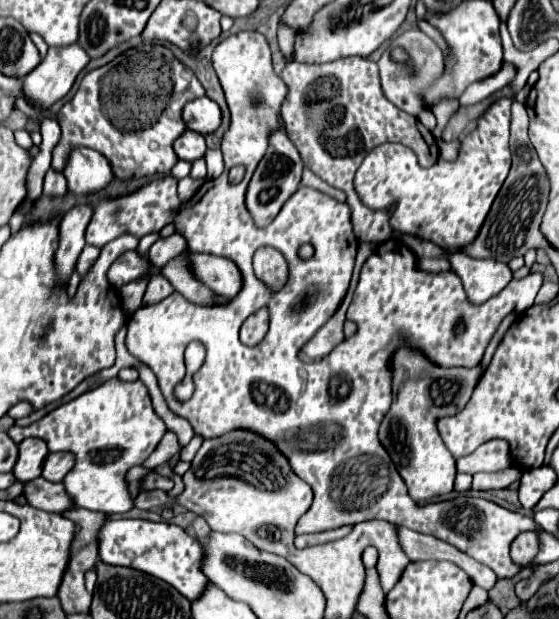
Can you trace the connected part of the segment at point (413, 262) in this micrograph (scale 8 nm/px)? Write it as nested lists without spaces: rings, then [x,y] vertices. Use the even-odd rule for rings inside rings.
[[[239,32],[239,34],[233,34],[233,36],[229,36],[229,38],[225,38],[223,42],[219,42],[217,44],[217,48],[215,48],[215,52],[213,52],[213,68],[215,68],[215,72],[217,72],[217,76],[219,76],[219,80],[221,80],[221,86],[223,86],[223,90],[225,90],[225,98],[227,98],[227,104],[229,104],[229,110],[231,110],[231,126],[229,126],[229,130],[225,132],[225,136],[223,136],[223,142],[221,142],[221,152],[223,152],[223,158],[225,158],[225,166],[227,166],[227,170],[229,168],[233,168],[233,166],[243,166],[245,168],[245,176],[243,176],[243,180],[239,182],[239,184],[231,184],[229,182],[229,178],[227,176],[219,176],[219,178],[215,178],[215,180],[209,180],[207,184],[205,184],[205,194],[201,196],[199,192],[189,200],[189,202],[179,202],[179,198],[177,198],[177,194],[175,194],[175,178],[173,176],[165,176],[165,178],[161,178],[161,180],[155,180],[155,182],[151,182],[151,184],[147,184],[145,188],[141,188],[141,190],[137,190],[135,194],[131,194],[131,196],[123,196],[123,198],[117,198],[117,200],[103,200],[103,202],[99,202],[99,206],[95,208],[95,212],[93,212],[93,218],[91,218],[91,222],[89,222],[89,228],[87,228],[87,234],[85,234],[85,238],[87,238],[87,244],[91,244],[91,246],[97,246],[97,248],[103,248],[107,242],[111,242],[111,240],[115,240],[115,238],[119,238],[121,234],[133,234],[133,236],[137,236],[137,238],[141,238],[141,236],[145,236],[145,234],[151,234],[151,232],[159,232],[161,228],[163,228],[163,224],[169,224],[169,222],[175,222],[175,230],[179,232],[179,234],[183,234],[185,238],[187,238],[187,244],[189,244],[189,250],[193,250],[193,252],[205,252],[205,254],[215,254],[215,256],[223,256],[223,258],[231,258],[237,266],[239,266],[239,270],[243,272],[243,292],[239,292],[239,296],[235,298],[235,300],[231,300],[231,302],[227,302],[227,304],[221,304],[221,306],[213,306],[213,308],[209,308],[209,306],[195,306],[195,304],[191,304],[189,300],[185,300],[185,296],[181,296],[179,292],[173,292],[171,296],[167,296],[165,300],[161,300],[161,302],[157,302],[157,304],[151,304],[151,306],[141,306],[137,312],[133,312],[133,316],[129,318],[129,326],[127,326],[127,340],[125,340],[125,344],[127,344],[127,350],[139,360],[139,362],[143,362],[143,364],[147,364],[153,372],[155,372],[155,376],[157,376],[157,380],[159,380],[159,388],[161,388],[161,392],[163,392],[163,396],[165,396],[165,400],[167,400],[167,404],[169,404],[169,408],[175,412],[175,414],[179,414],[179,416],[185,416],[189,422],[191,422],[191,426],[195,428],[195,432],[197,434],[201,434],[203,438],[213,438],[213,436],[221,436],[221,434],[225,434],[225,432],[229,432],[229,430],[233,430],[233,428],[247,428],[247,430],[255,430],[255,432],[259,432],[261,436],[267,436],[269,440],[273,440],[279,448],[281,448],[281,452],[283,454],[287,454],[289,456],[289,460],[291,460],[291,466],[295,468],[295,474],[299,476],[299,478],[303,478],[307,484],[311,484],[311,488],[313,488],[313,494],[315,494],[315,500],[313,500],[313,506],[301,516],[301,520],[299,520],[299,524],[297,524],[297,534],[311,534],[311,532],[323,532],[323,530],[333,530],[333,528],[339,528],[339,526],[345,526],[345,524],[359,524],[359,522],[365,522],[365,520],[373,520],[373,518],[379,518],[379,520],[387,520],[387,522],[393,522],[393,524],[397,524],[397,526],[405,526],[405,528],[411,528],[411,530],[417,530],[417,532],[423,532],[423,534],[431,534],[431,536],[435,536],[435,538],[439,538],[439,540],[445,540],[445,542],[449,542],[449,544],[453,544],[455,548],[459,548],[461,552],[465,552],[465,554],[469,554],[471,558],[475,558],[475,560],[479,560],[479,562],[483,562],[483,564],[487,564],[493,572],[497,572],[497,576],[499,578],[507,578],[507,576],[513,576],[517,570],[519,570],[519,566],[517,564],[513,564],[511,562],[511,558],[509,558],[509,544],[515,540],[515,536],[517,534],[521,534],[521,532],[525,532],[525,530],[535,530],[537,528],[537,524],[535,524],[535,520],[533,518],[527,518],[527,516],[523,516],[523,514],[519,514],[519,512],[511,512],[511,510],[505,510],[505,508],[501,508],[501,506],[497,506],[495,502],[489,502],[489,500],[483,500],[483,498],[469,498],[469,496],[459,496],[459,498],[455,498],[455,500],[447,500],[447,502],[431,502],[431,504],[425,504],[425,506],[419,506],[419,504],[415,504],[411,498],[409,498],[409,494],[407,494],[407,486],[405,486],[405,482],[401,480],[401,476],[399,476],[399,472],[395,470],[395,466],[393,466],[393,462],[391,462],[391,458],[389,458],[389,454],[387,454],[387,450],[383,448],[383,444],[379,442],[379,438],[377,438],[377,432],[379,432],[379,426],[381,426],[381,422],[383,422],[383,416],[387,414],[387,410],[389,410],[389,406],[391,406],[391,400],[393,400],[393,390],[391,390],[391,384],[393,384],[393,372],[391,372],[391,356],[393,356],[393,352],[395,352],[395,348],[397,346],[401,346],[401,344],[409,344],[411,348],[417,348],[417,350],[421,350],[431,362],[435,362],[435,364],[439,364],[439,366],[467,366],[467,368],[471,368],[471,366],[475,366],[475,364],[479,364],[481,362],[481,358],[483,358],[483,352],[485,352],[485,348],[487,348],[487,344],[489,344],[489,340],[493,338],[493,334],[495,334],[495,330],[499,328],[499,324],[503,322],[503,318],[507,316],[507,314],[511,314],[513,310],[515,312],[523,312],[523,308],[527,310],[527,308],[531,308],[533,306],[533,300],[535,300],[535,296],[537,296],[537,292],[539,292],[539,288],[541,288],[541,284],[543,284],[543,274],[541,272],[531,272],[529,276],[525,276],[525,278],[521,278],[521,280],[511,280],[501,292],[499,292],[499,296],[493,296],[493,298],[489,298],[485,304],[479,304],[479,306],[473,306],[469,300],[467,300],[467,296],[465,296],[465,290],[463,290],[463,284],[461,284],[461,278],[455,274],[455,272],[425,272],[425,270],[419,270],[417,268],[417,258],[415,258],[415,254],[403,244],[403,242],[395,242],[395,240],[387,240],[387,242],[383,242],[383,244],[379,244],[377,246],[377,250],[375,250],[375,254],[371,254],[369,258],[367,258],[367,262],[365,262],[365,266],[363,266],[363,270],[361,270],[361,278],[359,278],[359,292],[355,292],[355,298],[353,298],[353,302],[351,302],[351,308],[349,308],[349,312],[347,312],[347,318],[349,320],[353,320],[355,324],[357,324],[357,334],[355,336],[351,336],[351,338],[345,338],[329,356],[325,356],[321,362],[303,362],[303,360],[299,360],[299,352],[301,352],[301,348],[315,336],[315,332],[324,325],[331,317],[332,315],[339,310],[339,306],[341,306],[341,302],[343,302],[343,298],[345,298],[345,294],[347,294],[347,288],[349,288],[349,280],[351,280],[351,274],[353,274],[353,264],[355,264],[355,254],[357,254],[357,238],[355,238],[355,234],[353,234],[353,224],[351,224],[351,208],[349,208],[349,204],[347,202],[337,202],[335,198],[331,198],[331,196],[328,196],[326,194],[321,194],[319,190],[313,190],[313,188],[305,188],[305,186],[301,186],[297,192],[295,192],[295,196],[291,196],[291,200],[285,204],[285,208],[281,208],[281,212],[279,212],[279,216],[267,226],[267,228],[257,228],[255,224],[253,224],[253,220],[251,220],[251,214],[247,212],[247,208],[245,208],[245,195],[247,191],[248,184],[253,176],[253,173],[259,164],[259,160],[263,158],[265,155],[267,146],[269,146],[269,136],[275,132],[275,130],[279,130],[279,110],[281,110],[281,104],[283,104],[283,100],[285,100],[285,96],[287,96],[287,84],[281,80],[281,76],[277,76],[275,72],[273,72],[273,64],[271,64],[271,50],[269,50],[269,44],[267,44],[267,40],[265,40],[265,36],[263,34],[259,34],[259,32]],[[303,244],[313,244],[313,248],[315,249],[314,254],[309,260],[303,260],[301,256],[299,256],[299,248],[303,246]],[[259,246],[273,246],[273,248],[277,248],[283,256],[285,256],[285,260],[287,260],[287,266],[289,266],[289,282],[281,288],[281,290],[271,290],[265,282],[261,282],[257,276],[255,276],[255,272],[253,272],[253,266],[251,266],[251,258],[253,258],[253,252],[259,248]],[[271,292],[279,292],[279,300],[273,300],[271,302]],[[261,308],[267,308],[269,310],[269,332],[267,332],[267,336],[257,344],[257,346],[245,346],[245,344],[241,344],[241,340],[239,340],[239,330],[241,330],[241,324],[247,320],[247,316],[251,316],[251,314],[255,314],[257,310],[261,310]],[[459,318],[463,318],[465,322],[467,322],[467,330],[461,334],[461,336],[455,336],[453,334],[453,326],[455,326],[455,322],[459,320]],[[191,340],[199,340],[201,344],[205,344],[205,348],[207,348],[207,358],[205,358],[205,362],[203,362],[203,366],[193,374],[193,384],[195,384],[195,392],[193,392],[193,396],[189,398],[189,400],[185,400],[185,402],[181,402],[181,400],[177,400],[175,398],[175,386],[185,378],[185,362],[183,362],[183,352],[185,352],[185,346],[191,342]],[[259,384],[263,384],[263,400],[259,400],[259,396],[255,396],[255,388],[259,388]]]

